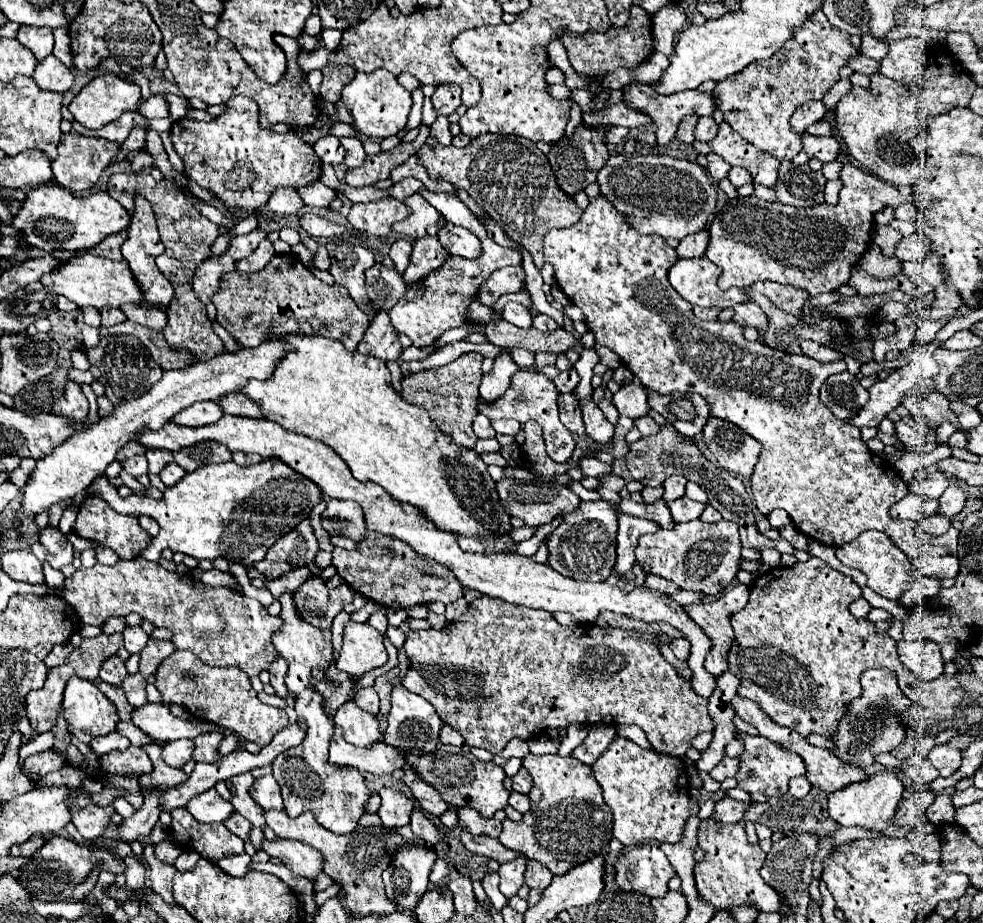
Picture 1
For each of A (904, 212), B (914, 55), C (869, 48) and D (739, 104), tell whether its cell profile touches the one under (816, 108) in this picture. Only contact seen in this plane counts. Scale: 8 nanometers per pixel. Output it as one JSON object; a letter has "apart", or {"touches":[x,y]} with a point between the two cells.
{"A":"apart","B":"apart","C":"apart","D":{"touches":[793,113]}}

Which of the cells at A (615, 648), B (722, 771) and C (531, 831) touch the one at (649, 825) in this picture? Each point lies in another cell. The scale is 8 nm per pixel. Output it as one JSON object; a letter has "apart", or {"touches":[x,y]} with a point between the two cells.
{"A":{"touches":[665,753]},"B":"apart","C":{"touches":[603,799]}}

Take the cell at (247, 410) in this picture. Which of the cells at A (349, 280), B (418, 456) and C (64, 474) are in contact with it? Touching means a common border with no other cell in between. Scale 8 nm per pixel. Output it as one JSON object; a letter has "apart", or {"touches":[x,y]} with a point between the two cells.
{"A":"apart","B":{"touches":[254,401]},"C":{"touches":[228,394]}}

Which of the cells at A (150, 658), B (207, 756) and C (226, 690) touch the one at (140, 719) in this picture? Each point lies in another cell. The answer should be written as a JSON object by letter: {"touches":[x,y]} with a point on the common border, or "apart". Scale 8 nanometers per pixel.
{"A":"apart","B":{"touches":[206,731]},"C":{"touches":[213,723]}}

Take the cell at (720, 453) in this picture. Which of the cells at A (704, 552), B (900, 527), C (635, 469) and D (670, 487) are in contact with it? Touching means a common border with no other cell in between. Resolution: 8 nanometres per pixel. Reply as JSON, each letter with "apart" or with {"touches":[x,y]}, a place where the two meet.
{"A":"apart","B":{"touches":[747,434]},"C":{"touches":[728,470]},"D":"apart"}

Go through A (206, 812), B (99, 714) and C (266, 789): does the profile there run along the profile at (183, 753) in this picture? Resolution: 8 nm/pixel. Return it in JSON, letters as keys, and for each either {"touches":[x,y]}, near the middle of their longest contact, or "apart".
{"A":"apart","B":"apart","C":"apart"}

